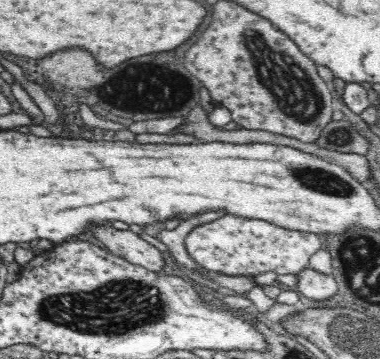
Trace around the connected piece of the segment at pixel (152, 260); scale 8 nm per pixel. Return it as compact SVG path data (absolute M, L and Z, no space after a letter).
M98 224L92 228L107 250L126 261L162 273L165 270L162 252L129 230L118 230L112 224Z

